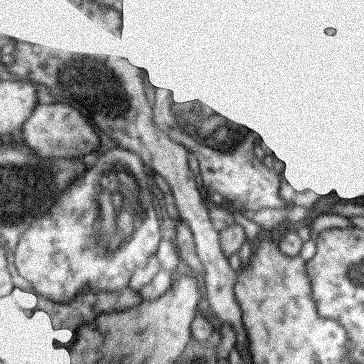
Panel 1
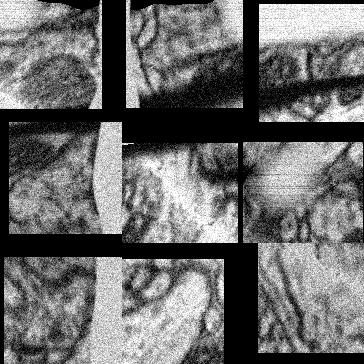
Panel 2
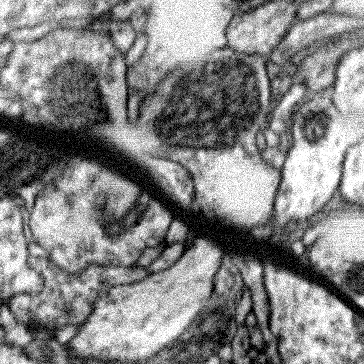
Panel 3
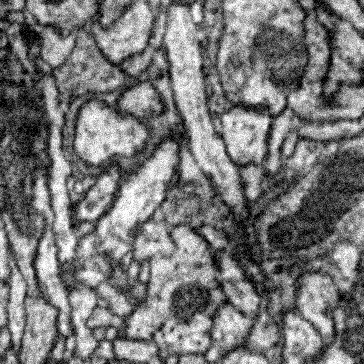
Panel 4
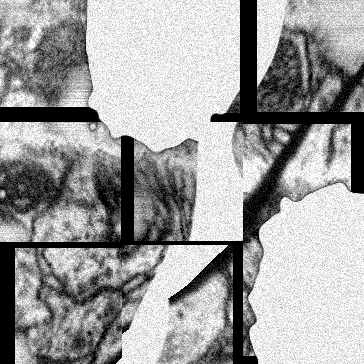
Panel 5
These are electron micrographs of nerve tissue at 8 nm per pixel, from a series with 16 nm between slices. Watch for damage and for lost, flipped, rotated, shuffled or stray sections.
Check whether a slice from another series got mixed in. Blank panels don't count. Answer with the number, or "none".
4

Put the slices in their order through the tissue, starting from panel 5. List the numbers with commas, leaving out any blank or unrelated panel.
5, 2, 3, 1

